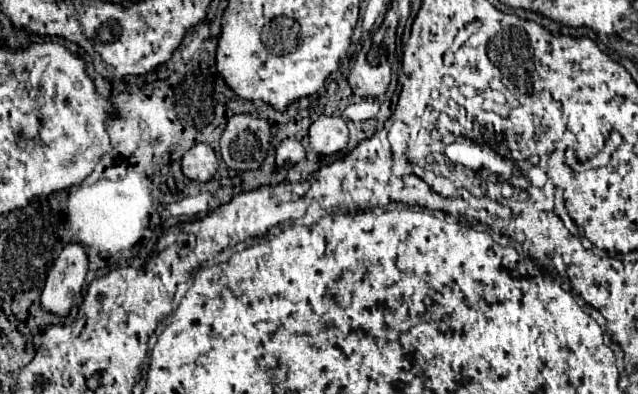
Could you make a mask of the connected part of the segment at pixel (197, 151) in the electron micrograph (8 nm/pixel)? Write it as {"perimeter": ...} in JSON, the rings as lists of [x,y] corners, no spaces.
{"perimeter":[[[198,143],[182,157],[182,173],[198,183],[206,183],[214,177],[218,167],[216,153],[210,145]]]}

